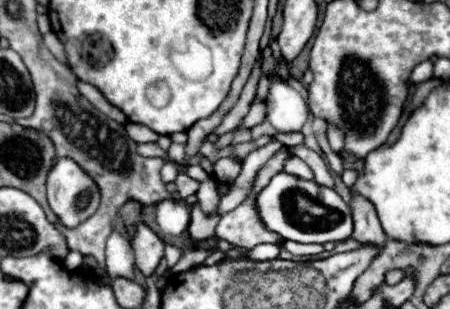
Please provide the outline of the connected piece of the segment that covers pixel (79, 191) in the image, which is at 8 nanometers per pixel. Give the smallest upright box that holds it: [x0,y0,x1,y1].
[48,157,100,227]

